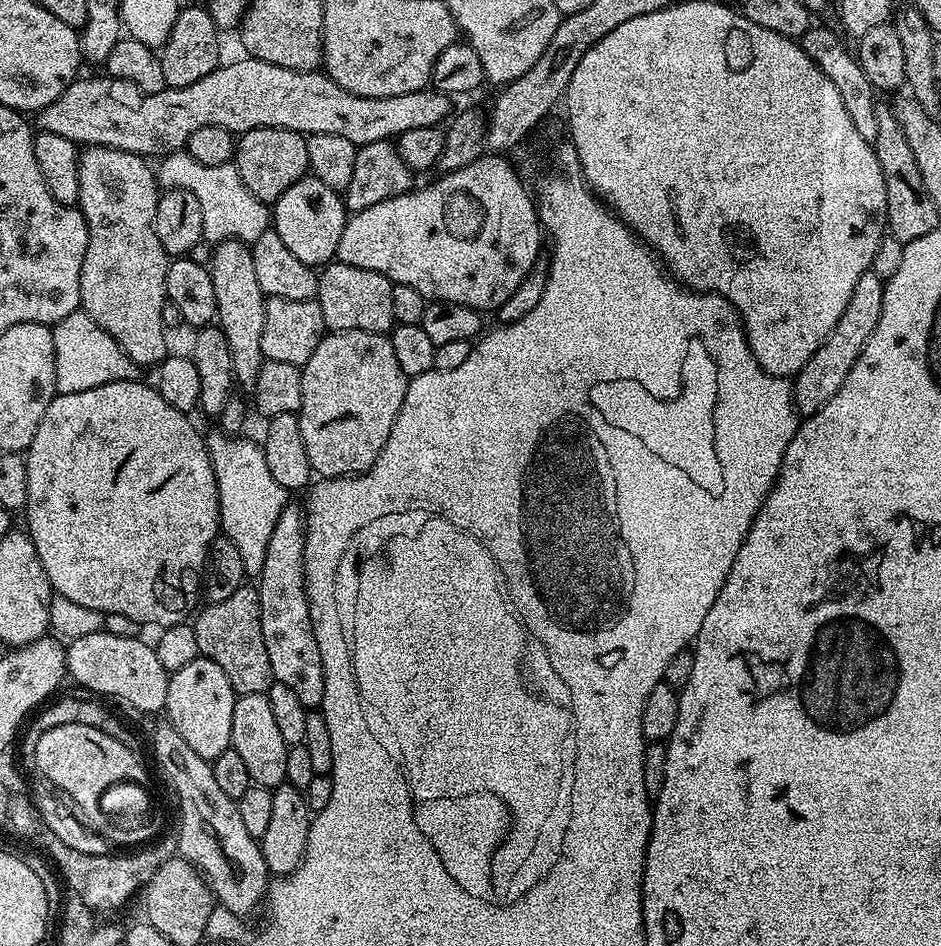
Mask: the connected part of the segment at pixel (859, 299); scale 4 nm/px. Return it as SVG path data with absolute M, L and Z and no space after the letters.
M872 271L862 274L854 285L854 294L850 302L846 302L846 310L842 310L842 318L838 318L838 326L828 335L826 342L814 350L810 362L802 366L802 370L797 372L792 380L792 402L796 406L796 411L801 417L812 416L838 390L842 390L842 382L846 382L846 374L858 362L858 354L870 342L870 334L874 334L874 326L878 326L878 318L882 314L882 294L884 293L885 281L878 278L878 274Z

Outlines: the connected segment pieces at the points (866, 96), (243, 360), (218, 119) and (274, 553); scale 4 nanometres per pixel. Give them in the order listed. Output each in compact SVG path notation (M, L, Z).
M816 26L808 27L798 38L798 43L802 50L806 50L806 58L810 58L810 62L814 62L814 66L818 66L818 70L822 70L822 74L826 74L826 78L830 78L830 83L838 89L838 95L846 106L846 114L850 114L850 122L854 122L858 134L862 134L868 144L875 145L878 138L878 93L856 61L855 51L847 49L843 40L832 29Z
M223 240L213 247L210 271L214 278L214 298L218 298L218 327L226 334L226 342L230 346L235 383L248 390L255 389L265 362L262 354L262 325L266 322L266 297L254 274L251 247L242 240Z
M243 59L233 64L221 63L220 67L206 74L206 78L198 78L198 82L190 86L166 86L161 92L146 93L130 82L114 80L107 74L92 76L89 80L77 78L57 100L50 102L50 106L40 109L39 131L70 138L78 146L117 148L145 158L163 158L172 152L181 151L187 145L190 134L194 134L194 130L202 130L202 126L222 126L233 134L243 134L255 128L285 128L308 136L338 134L342 138L350 138L350 142L359 146L379 140L395 141L396 137L406 134L406 130L418 130L425 126L441 127L454 112L453 101L435 90L398 94L390 98L366 98L350 94L350 90L342 90L338 82L320 70L286 70L286 66L274 66L265 60Z
M290 502L278 514L274 534L270 534L270 546L266 546L266 562L258 578L260 593L260 617L262 638L266 642L266 654L270 654L272 679L289 688L302 701L302 706L316 710L324 703L326 678L322 654L314 638L314 626L310 618L310 606L306 594L304 573L304 525L306 512L296 502Z

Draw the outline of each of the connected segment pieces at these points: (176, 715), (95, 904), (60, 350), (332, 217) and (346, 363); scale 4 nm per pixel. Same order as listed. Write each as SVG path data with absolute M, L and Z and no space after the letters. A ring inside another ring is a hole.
M199 655L194 662L182 666L182 670L169 675L164 712L191 749L211 762L231 745L230 722L234 718L236 697L236 691L230 686L230 678L226 678L222 666Z
M49 835L48 852L51 863L60 867L62 875L68 879L68 884L73 893L85 900L85 906L93 913L116 912L136 891L138 893L145 887L156 871L156 867L166 859L166 852L160 848L152 848L149 852L140 852L137 856L112 856L105 854L95 856L94 854L79 853L71 849L61 838Z
M82 310L62 318L53 328L54 370L56 371L56 390L59 394L78 394L82 390L94 390L115 380L135 380L138 365Z
M311 174L290 186L290 190L279 196L270 208L270 224L278 238L282 238L282 243L299 260L306 262L306 266L315 269L336 260L338 242L342 239L342 230L348 217L343 195Z
M328 332L318 350L302 366L302 406L299 410L302 442L306 442L306 458L310 458L313 473L320 478L355 476L366 471L382 454L390 438L390 430L402 410L409 376L402 374L394 346L387 335L379 332Z

